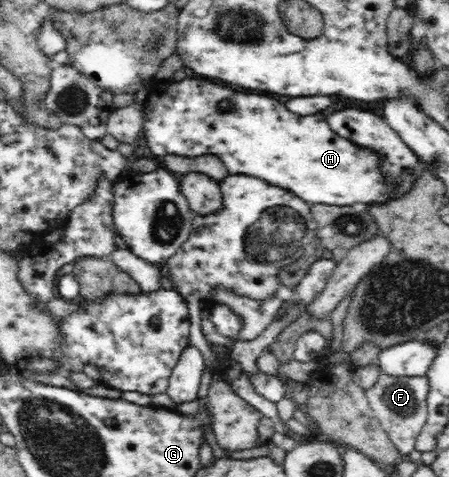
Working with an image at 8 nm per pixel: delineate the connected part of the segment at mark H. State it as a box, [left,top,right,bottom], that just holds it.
[142,77,419,205]

